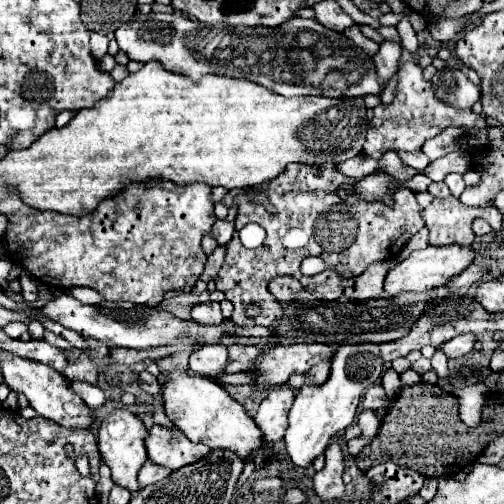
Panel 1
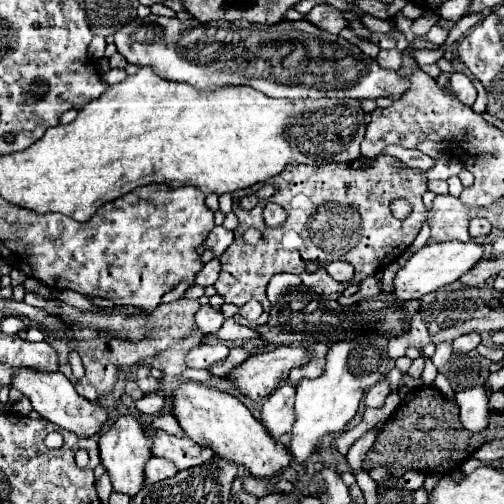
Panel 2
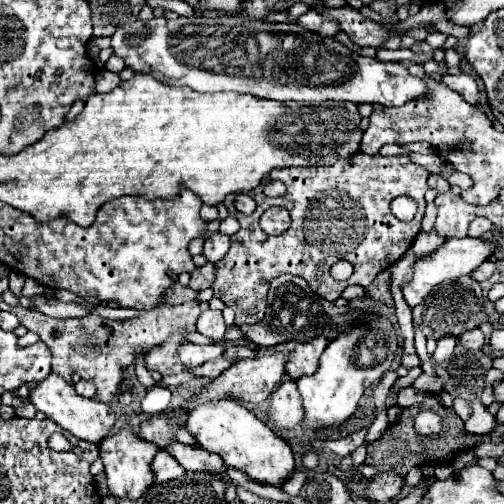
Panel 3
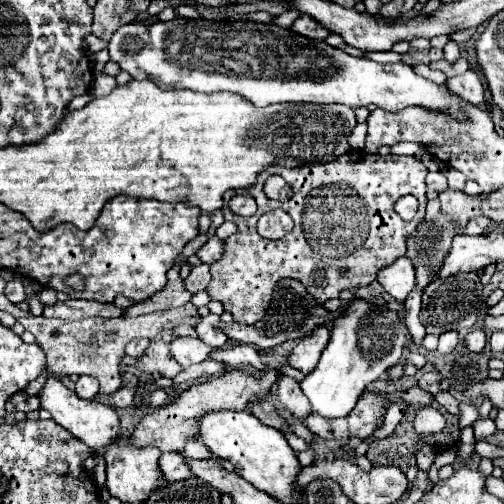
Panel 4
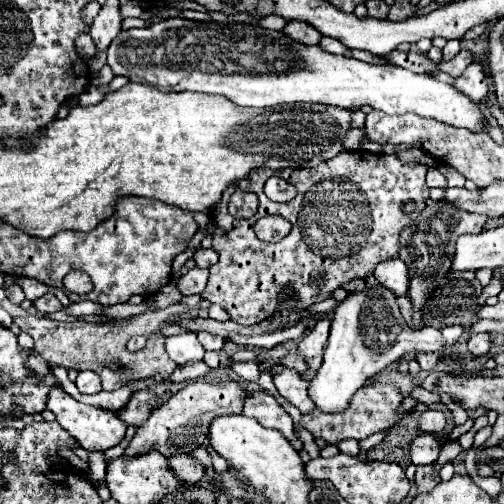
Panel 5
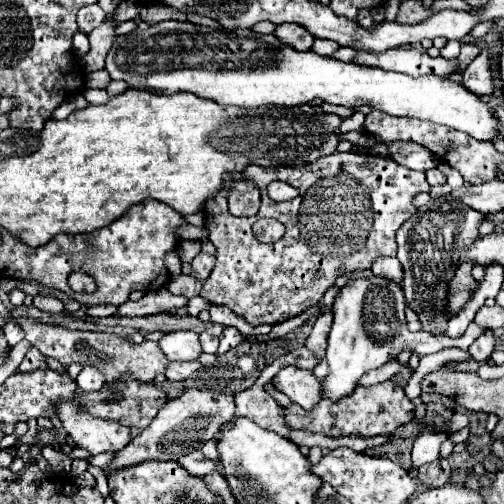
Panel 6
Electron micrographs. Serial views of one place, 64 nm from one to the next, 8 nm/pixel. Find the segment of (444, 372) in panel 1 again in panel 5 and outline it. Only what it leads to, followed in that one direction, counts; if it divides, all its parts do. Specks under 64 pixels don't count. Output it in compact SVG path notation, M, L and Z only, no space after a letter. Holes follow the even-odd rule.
M446 326L446 328L442 328L442 336L446 340L446 346L444 348L452 346L456 342L456 338L462 336L462 332L464 332L464 326Z

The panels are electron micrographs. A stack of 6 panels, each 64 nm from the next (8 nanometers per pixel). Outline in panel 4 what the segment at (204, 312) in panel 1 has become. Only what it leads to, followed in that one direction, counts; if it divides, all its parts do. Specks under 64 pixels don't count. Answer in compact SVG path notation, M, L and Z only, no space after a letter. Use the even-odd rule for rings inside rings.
M208 314L204 316L198 326L196 326L196 332L198 332L198 338L208 344L210 348L222 348L226 344L226 336L216 328L216 324L220 322L220 316L218 314Z

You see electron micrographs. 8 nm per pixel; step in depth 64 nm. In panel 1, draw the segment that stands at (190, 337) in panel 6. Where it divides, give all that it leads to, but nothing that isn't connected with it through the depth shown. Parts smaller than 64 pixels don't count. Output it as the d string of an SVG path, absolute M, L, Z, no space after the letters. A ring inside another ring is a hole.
M208 344L196 348L190 354L190 370L196 374L222 374L222 368L228 360L228 350L222 344Z

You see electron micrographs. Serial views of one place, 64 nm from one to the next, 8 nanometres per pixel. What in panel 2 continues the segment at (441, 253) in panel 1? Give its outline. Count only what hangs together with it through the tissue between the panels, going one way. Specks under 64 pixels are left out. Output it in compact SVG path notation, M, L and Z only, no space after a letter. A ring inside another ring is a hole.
M470 238L468 242L448 240L448 242L434 242L424 248L420 248L402 270L398 270L394 278L394 296L404 300L420 300L424 294L438 290L444 284L456 282L460 276L464 276L468 270L472 270L484 256L484 248Z

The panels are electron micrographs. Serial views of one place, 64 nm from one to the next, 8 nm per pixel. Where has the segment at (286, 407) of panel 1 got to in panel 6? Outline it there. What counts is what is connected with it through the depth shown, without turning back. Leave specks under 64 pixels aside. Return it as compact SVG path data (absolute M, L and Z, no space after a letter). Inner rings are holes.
M288 366L278 372L278 376L272 380L272 384L282 394L286 394L292 402L300 404L306 410L310 410L312 404L316 404L322 398L320 396L320 380L314 376L312 370Z

